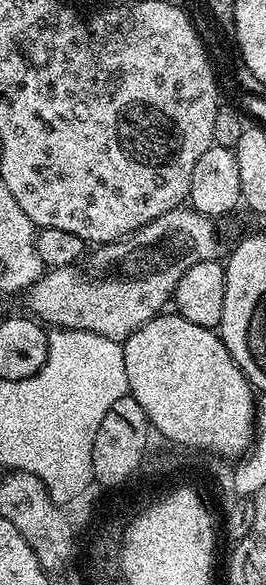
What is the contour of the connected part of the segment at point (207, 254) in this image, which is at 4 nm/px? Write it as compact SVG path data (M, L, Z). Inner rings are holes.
M174 208L116 242L97 245L74 264L43 271L42 277L24 293L26 304L30 307L29 315L46 326L88 330L104 338L125 341L137 328L159 315L165 309L162 308L165 304L167 307L171 303L180 278L184 278L184 274L188 274L196 262L219 259L218 228L214 224L217 223L211 217L200 214L195 208Z

